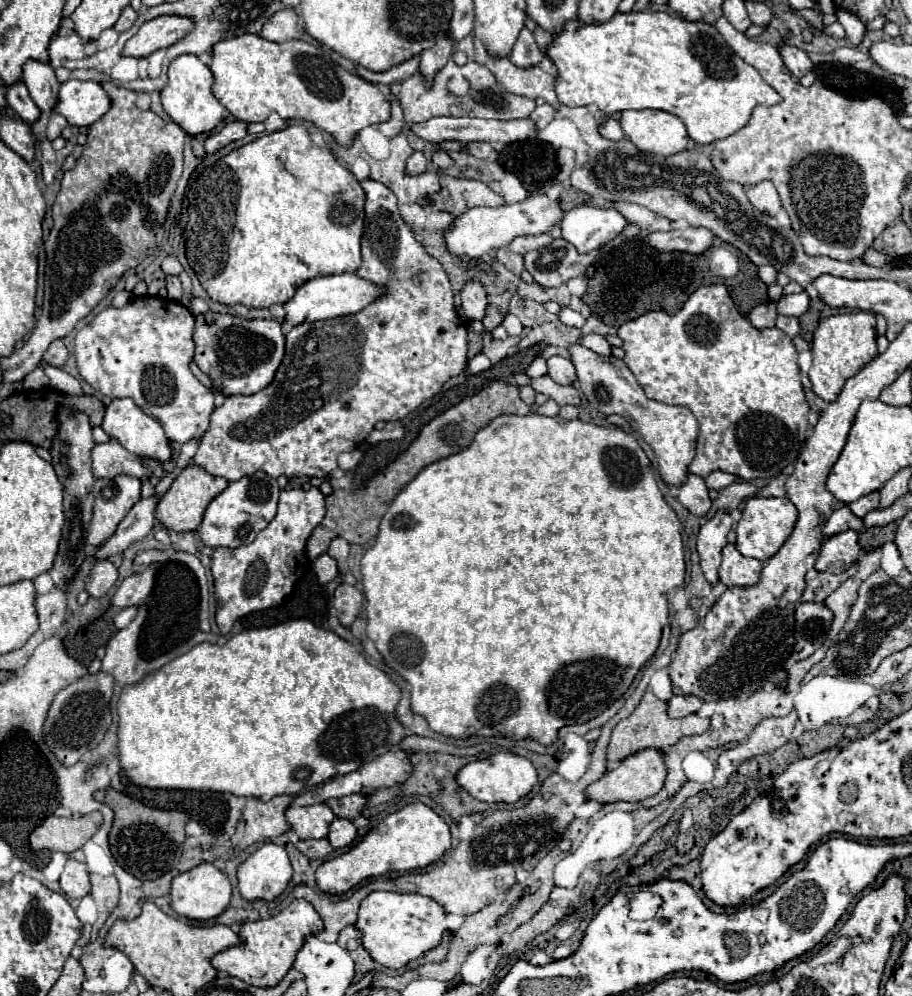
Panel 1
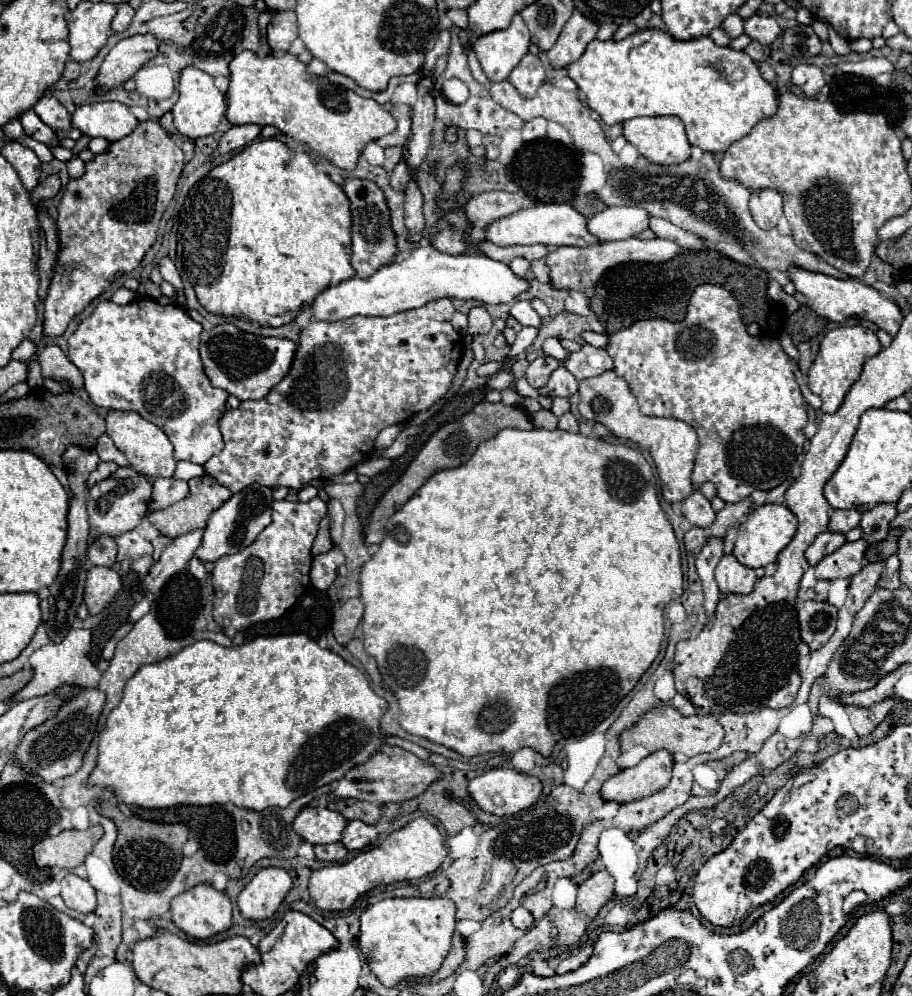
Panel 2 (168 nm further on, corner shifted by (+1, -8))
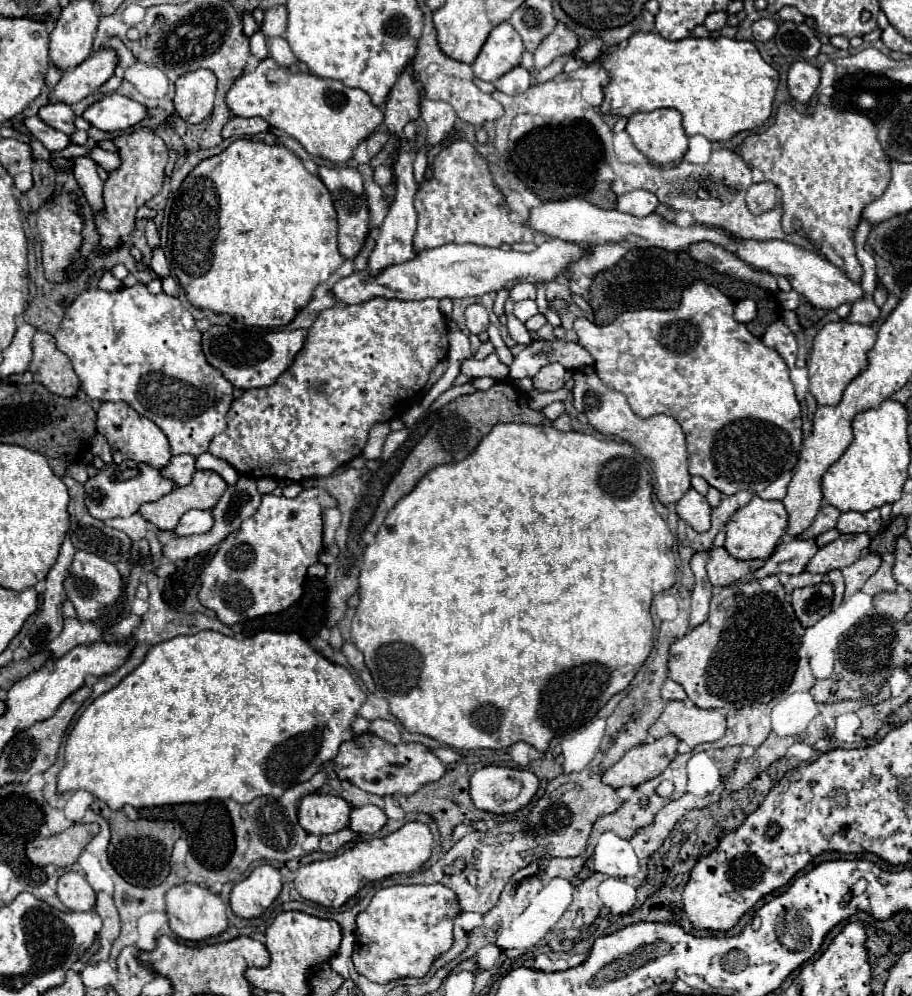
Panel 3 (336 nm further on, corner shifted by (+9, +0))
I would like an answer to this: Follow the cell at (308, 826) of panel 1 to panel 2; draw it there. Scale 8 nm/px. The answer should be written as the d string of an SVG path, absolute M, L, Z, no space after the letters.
M303 808L295 822L293 830L311 844L331 844L341 840L341 832L347 826L347 820L329 808Z

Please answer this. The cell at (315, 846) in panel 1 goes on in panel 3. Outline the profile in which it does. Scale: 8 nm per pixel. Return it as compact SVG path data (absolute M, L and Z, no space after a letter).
M343 828L341 832L335 832L335 834L327 834L327 836L321 836L321 842L319 842L319 848L321 852L327 852L327 854L333 854L337 852L339 848L343 848L347 842L355 840L357 834L351 832L349 828Z

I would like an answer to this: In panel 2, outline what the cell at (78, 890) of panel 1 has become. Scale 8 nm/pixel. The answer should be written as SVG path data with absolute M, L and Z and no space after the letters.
M67 874L61 882L61 898L65 900L65 904L81 914L89 914L95 910L97 902L95 902L95 890L93 886L75 876L75 874Z

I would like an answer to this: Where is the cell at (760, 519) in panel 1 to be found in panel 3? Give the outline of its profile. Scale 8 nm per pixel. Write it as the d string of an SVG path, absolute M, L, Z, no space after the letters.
M753 496L753 500L745 508L739 508L729 518L725 550L737 560L753 560L753 558L767 560L773 554L773 550L779 544L785 530L787 530L787 510L785 510L785 506L781 502L763 500L759 496Z

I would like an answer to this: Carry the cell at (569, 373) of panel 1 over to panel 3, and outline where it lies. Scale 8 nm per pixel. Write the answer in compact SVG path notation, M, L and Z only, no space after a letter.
M547 364L533 378L537 390L559 390L565 384L565 368L561 364Z

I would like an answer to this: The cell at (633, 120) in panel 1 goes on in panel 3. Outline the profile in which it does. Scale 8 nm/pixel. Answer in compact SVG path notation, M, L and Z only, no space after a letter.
M673 108L637 112L629 116L625 130L633 144L659 164L679 160L687 152L689 140L681 126L681 114Z

